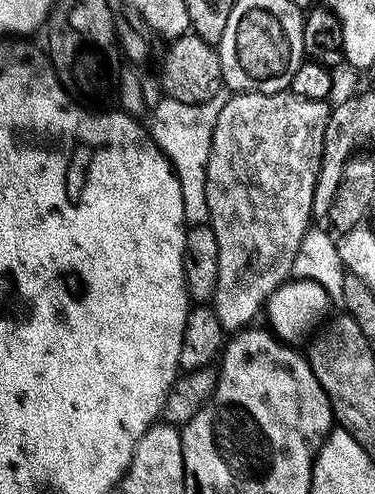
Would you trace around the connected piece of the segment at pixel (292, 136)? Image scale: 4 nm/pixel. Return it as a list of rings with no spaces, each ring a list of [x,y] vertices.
[[[292,91],[278,94],[250,94],[237,92],[229,95],[226,106],[222,106],[222,114],[218,114],[218,122],[214,122],[214,138],[210,146],[210,158],[206,166],[206,206],[210,217],[210,226],[218,238],[218,290],[214,294],[211,307],[218,314],[218,322],[222,322],[225,333],[235,334],[251,325],[256,315],[261,315],[262,309],[267,305],[268,299],[274,294],[276,288],[282,287],[293,275],[292,267],[296,262],[299,246],[303,236],[310,229],[312,220],[312,203],[314,202],[314,188],[320,169],[322,158],[322,142],[330,108],[325,101],[310,102],[306,98],[298,98]]]

